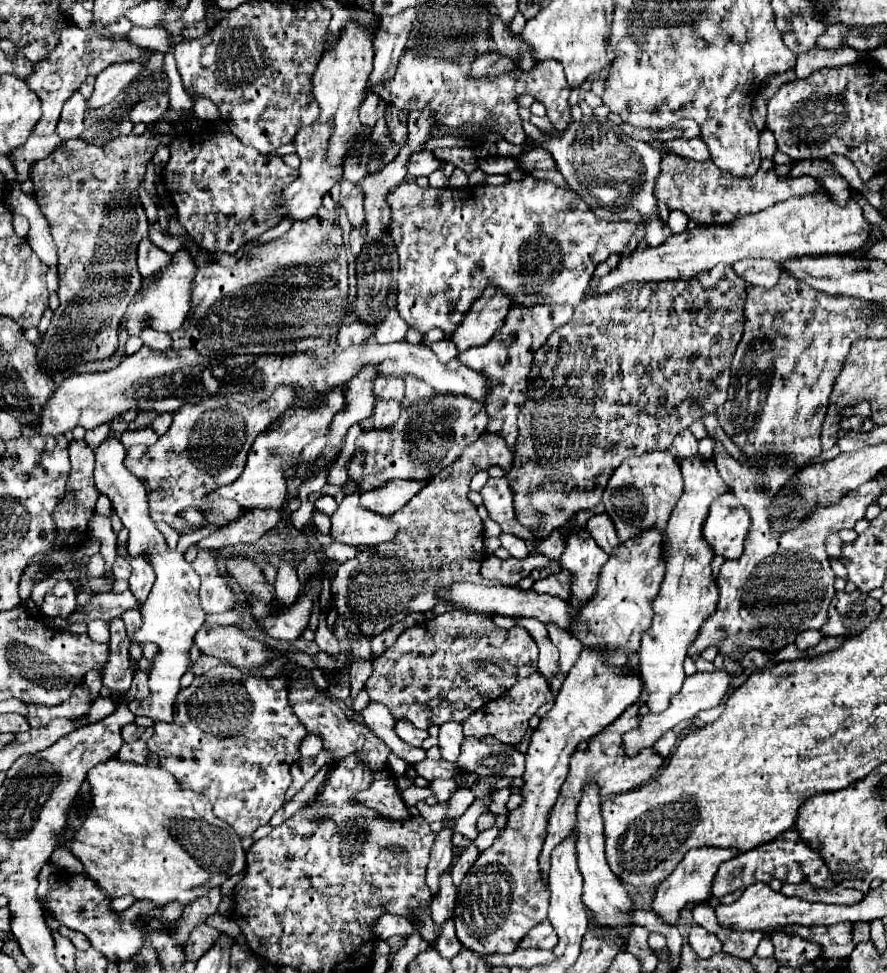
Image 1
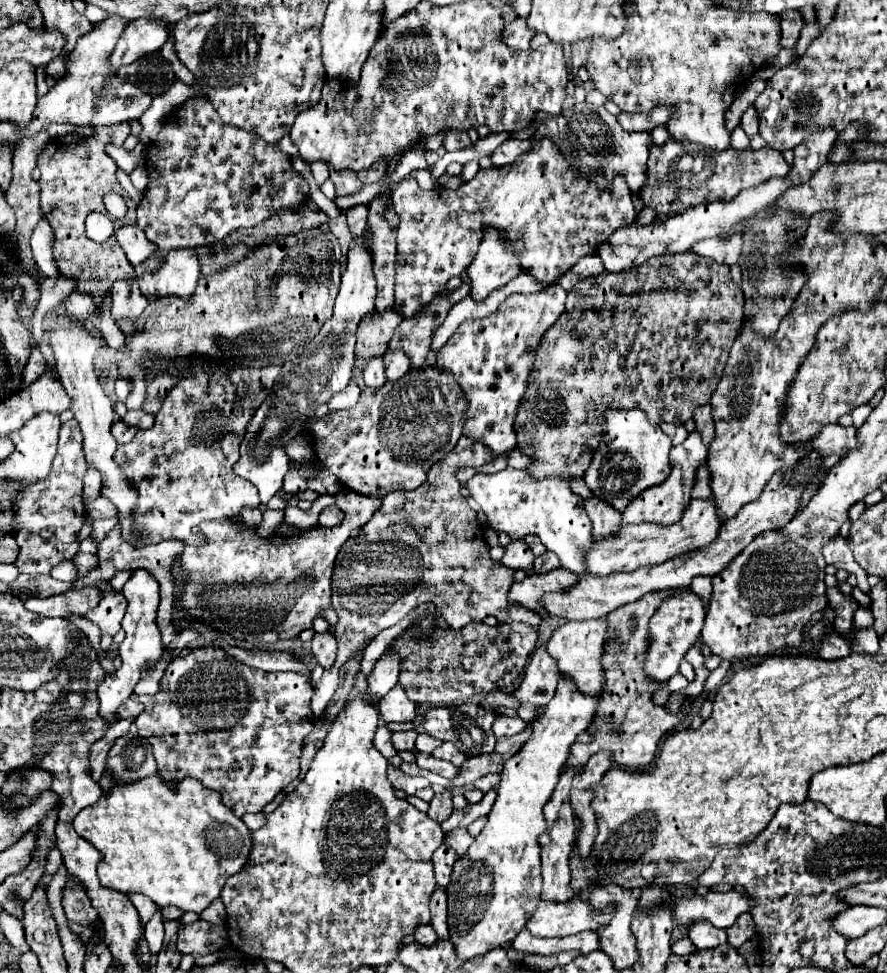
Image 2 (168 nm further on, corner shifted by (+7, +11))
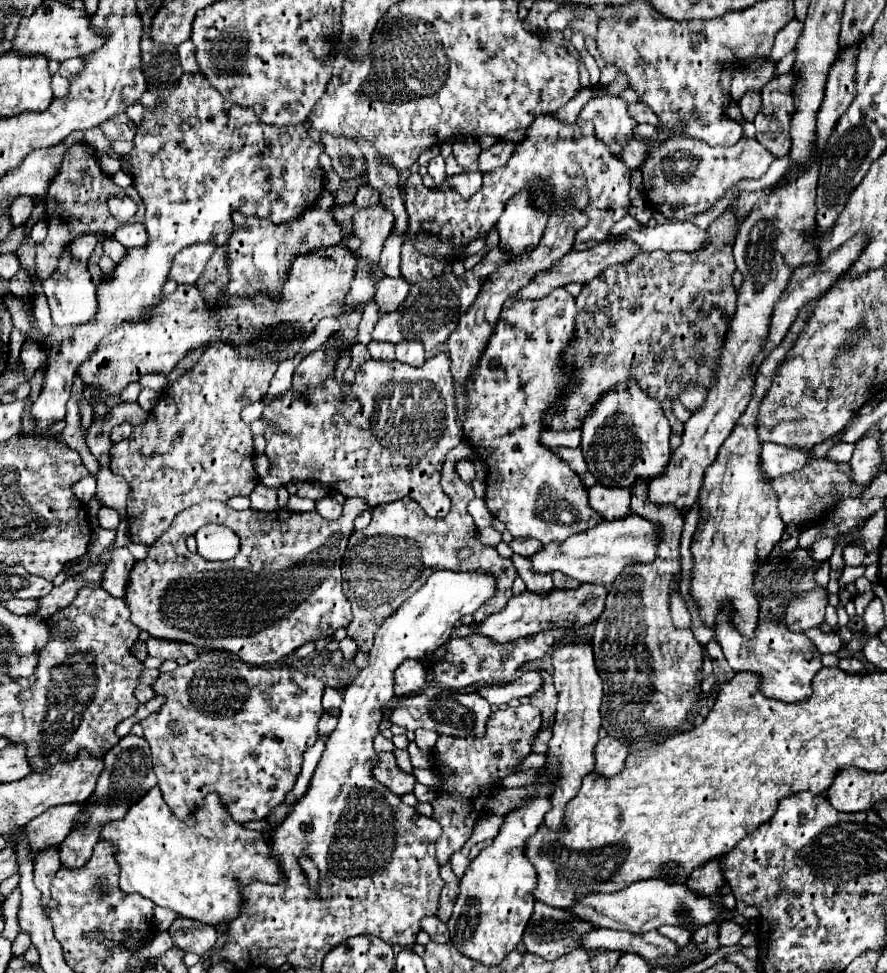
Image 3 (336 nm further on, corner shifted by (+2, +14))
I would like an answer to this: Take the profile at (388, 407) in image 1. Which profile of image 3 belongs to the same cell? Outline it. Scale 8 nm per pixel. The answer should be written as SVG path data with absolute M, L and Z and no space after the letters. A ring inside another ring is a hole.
M372 340L368 344L368 350L374 360L386 360L386 362L394 360L394 344L390 344L390 342L374 342Z

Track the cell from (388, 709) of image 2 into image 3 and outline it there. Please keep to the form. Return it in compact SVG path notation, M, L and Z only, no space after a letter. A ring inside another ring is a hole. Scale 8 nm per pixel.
M404 660L404 664L396 668L394 676L396 696L408 696L412 692L420 692L426 686L428 686L428 668L420 660Z

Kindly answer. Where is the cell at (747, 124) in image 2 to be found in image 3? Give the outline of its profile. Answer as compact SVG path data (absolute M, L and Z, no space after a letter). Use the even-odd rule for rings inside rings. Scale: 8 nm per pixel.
M748 90L740 100L740 108L742 108L744 120L754 120L754 116L760 112L760 106L762 106L760 92L758 90Z

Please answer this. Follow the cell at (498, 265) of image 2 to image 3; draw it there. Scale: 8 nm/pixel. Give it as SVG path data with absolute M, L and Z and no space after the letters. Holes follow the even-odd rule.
M528 192L512 196L496 224L500 232L500 246L514 258L532 250L540 242L548 222L548 214L540 212L540 208L532 208L530 200L532 196L528 196Z

